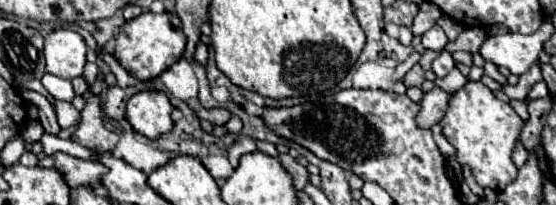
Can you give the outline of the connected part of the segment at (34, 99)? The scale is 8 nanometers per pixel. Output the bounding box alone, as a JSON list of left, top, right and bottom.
[19,89,61,135]

